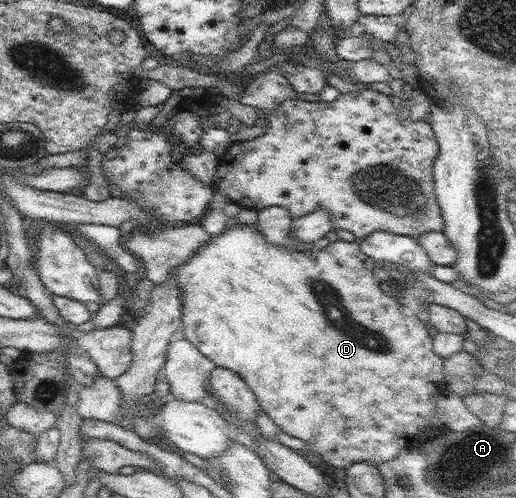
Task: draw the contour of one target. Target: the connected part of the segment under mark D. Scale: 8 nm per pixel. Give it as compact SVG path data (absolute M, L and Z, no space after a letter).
M234 220L219 235L213 235L189 261L171 269L180 285L181 329L184 338L195 344L195 347L216 366L238 373L256 395L262 410L267 412L280 431L305 441L310 451L319 455L327 466L332 465L345 470L359 461L366 461L369 465L375 466L391 461L402 449L411 447L408 445L411 445L416 437L425 435L427 427L435 429L435 424L441 424L435 421L435 413L438 397L445 388L443 369L445 359L434 352L433 339L422 323L419 311L413 305L405 305L400 296L394 297L382 289L373 276L374 267L375 260L364 254L356 241L329 242L325 248L315 253L289 251L267 241L256 225L240 224Z

